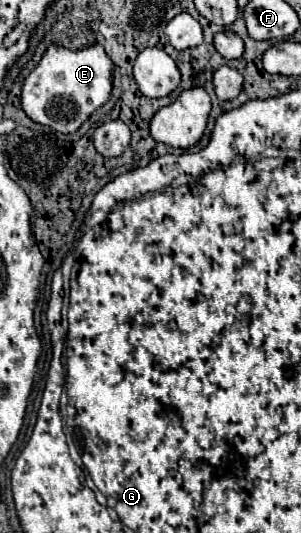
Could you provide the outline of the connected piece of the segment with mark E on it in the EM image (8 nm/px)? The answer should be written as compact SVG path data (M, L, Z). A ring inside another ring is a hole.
M99 43L77 51L63 45L49 45L35 69L23 79L21 109L39 125L47 125L59 133L75 133L93 111L109 101L113 71L115 63Z

